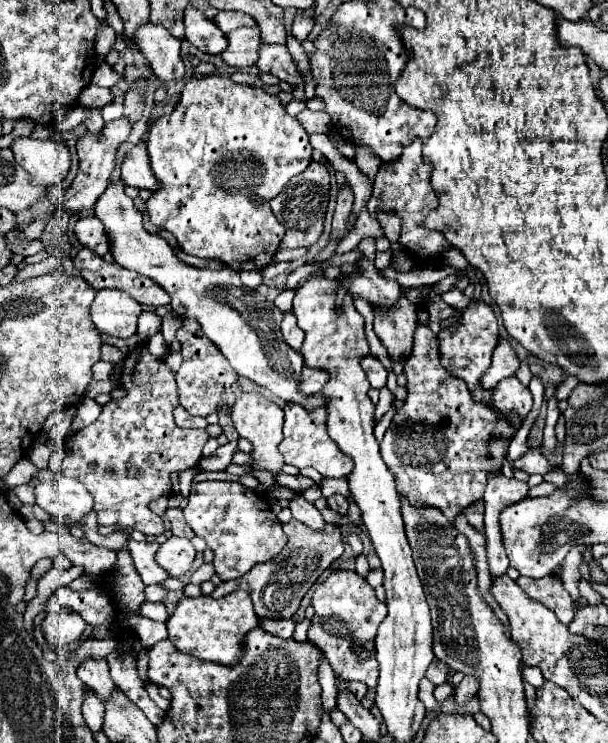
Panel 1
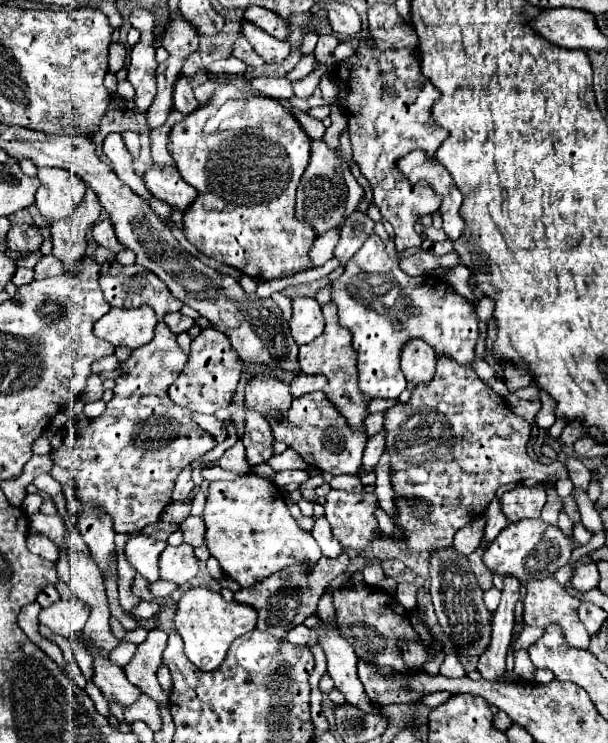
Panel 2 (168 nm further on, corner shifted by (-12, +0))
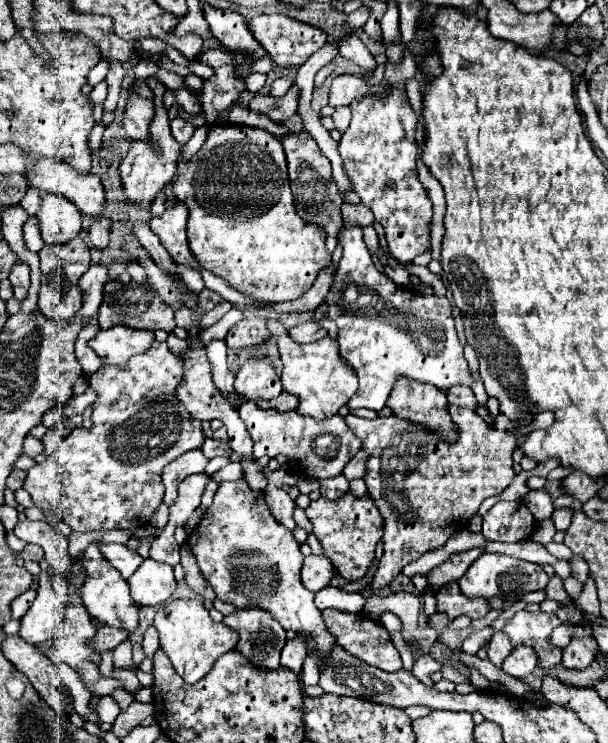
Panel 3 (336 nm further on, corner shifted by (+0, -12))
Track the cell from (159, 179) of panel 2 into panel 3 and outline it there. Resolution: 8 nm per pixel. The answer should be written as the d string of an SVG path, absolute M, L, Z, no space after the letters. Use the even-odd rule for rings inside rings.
M174 202L174 206L164 210L162 216L150 218L150 228L176 262L196 268L198 262L192 256L186 242L186 220L188 220L188 208L182 202Z

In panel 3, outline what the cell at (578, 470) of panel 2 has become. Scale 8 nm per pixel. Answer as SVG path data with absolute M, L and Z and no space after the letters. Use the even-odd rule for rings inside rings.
M556 508L554 514L552 514L552 522L556 526L556 530L566 530L570 526L570 520L572 520L572 510L570 508Z

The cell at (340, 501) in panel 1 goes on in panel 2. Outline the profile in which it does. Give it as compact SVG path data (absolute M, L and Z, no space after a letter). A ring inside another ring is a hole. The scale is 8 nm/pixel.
M352 474L352 476L336 476L336 478L332 478L330 486L334 490L346 490L346 492L360 492L360 490L364 490L364 486L362 486L362 482L360 482L360 478L356 474Z

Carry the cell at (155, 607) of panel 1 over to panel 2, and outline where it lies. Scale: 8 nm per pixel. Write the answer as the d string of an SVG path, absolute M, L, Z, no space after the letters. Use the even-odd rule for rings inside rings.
M142 600L138 606L132 608L130 614L132 614L134 618L138 618L138 620L140 620L140 618L152 618L152 616L156 616L158 608L160 608L160 606L158 606L156 602L144 602L144 600Z

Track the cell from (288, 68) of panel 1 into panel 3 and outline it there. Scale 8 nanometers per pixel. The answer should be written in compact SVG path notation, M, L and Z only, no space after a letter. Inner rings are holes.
M204 6L204 18L210 26L210 32L222 42L228 52L244 52L254 58L266 56L264 48L260 48L260 44L248 30L246 20L238 12Z

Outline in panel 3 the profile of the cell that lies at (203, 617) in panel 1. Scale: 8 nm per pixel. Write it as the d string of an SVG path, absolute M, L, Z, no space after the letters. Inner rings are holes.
M174 600L164 604L154 616L154 626L160 634L160 648L170 658L174 670L188 684L194 684L204 678L212 670L218 656L228 650L234 650L238 640L236 632L226 628L224 622L214 622L210 618L208 610L200 600Z

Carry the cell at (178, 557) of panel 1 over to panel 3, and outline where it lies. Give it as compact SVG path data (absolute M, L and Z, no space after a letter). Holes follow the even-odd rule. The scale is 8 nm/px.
M146 558L140 568L128 578L132 600L140 606L166 602L176 590L176 578L170 564L160 564Z

